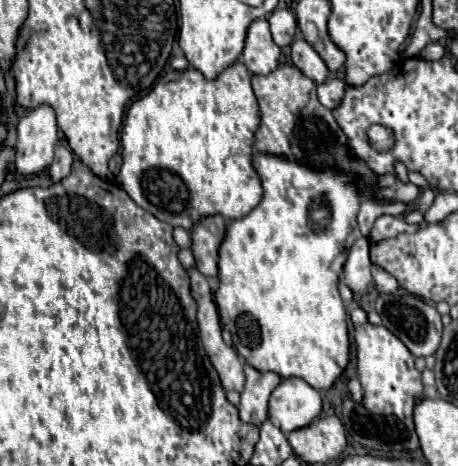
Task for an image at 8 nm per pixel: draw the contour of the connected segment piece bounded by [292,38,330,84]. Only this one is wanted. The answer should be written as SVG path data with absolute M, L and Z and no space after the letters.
M298 38L292 44L292 64L298 66L316 84L324 82L330 74L326 62L318 56L318 52L304 38Z

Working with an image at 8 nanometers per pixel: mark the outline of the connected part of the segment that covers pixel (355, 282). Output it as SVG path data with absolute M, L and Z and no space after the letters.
M360 236L348 252L348 260L344 264L344 282L352 292L364 292L366 286L372 282L370 274L370 240Z

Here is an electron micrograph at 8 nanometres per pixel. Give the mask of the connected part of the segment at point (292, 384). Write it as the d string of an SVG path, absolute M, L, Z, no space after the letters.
M284 378L270 394L270 402L268 402L270 422L278 424L278 428L282 432L292 432L302 426L308 426L320 414L320 410L322 410L320 392L316 388L312 388L310 384L306 384L302 378Z

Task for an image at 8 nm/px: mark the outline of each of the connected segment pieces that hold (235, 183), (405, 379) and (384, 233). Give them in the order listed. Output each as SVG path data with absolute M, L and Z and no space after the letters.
M240 60L212 80L204 78L192 66L182 72L168 70L126 112L120 132L124 162L116 180L140 208L146 208L170 226L190 230L200 218L212 214L222 214L232 220L242 218L262 200L262 184L252 168L252 138L258 124L260 112L250 86L250 72Z
M368 322L356 326L354 340L358 380L364 390L362 406L380 416L398 416L400 420L410 416L414 412L414 404L418 404L422 396L422 374L414 368L414 356L384 326L372 326Z
M382 214L372 232L370 232L370 240L376 242L376 240L384 240L384 238L392 238L392 236L398 236L404 232L404 226L408 226L404 222L404 218L396 218L396 216L388 216L388 214Z

